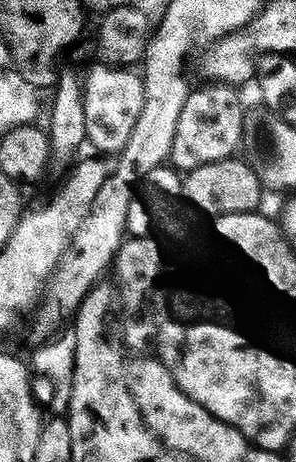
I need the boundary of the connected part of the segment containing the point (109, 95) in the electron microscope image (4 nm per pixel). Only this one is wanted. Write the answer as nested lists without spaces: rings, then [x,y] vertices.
[[[107,66],[87,72],[84,80],[84,125],[89,144],[93,143],[100,151],[119,153],[126,149],[126,141],[130,141],[130,133],[134,133],[134,125],[138,125],[144,104],[144,81],[127,66]]]

